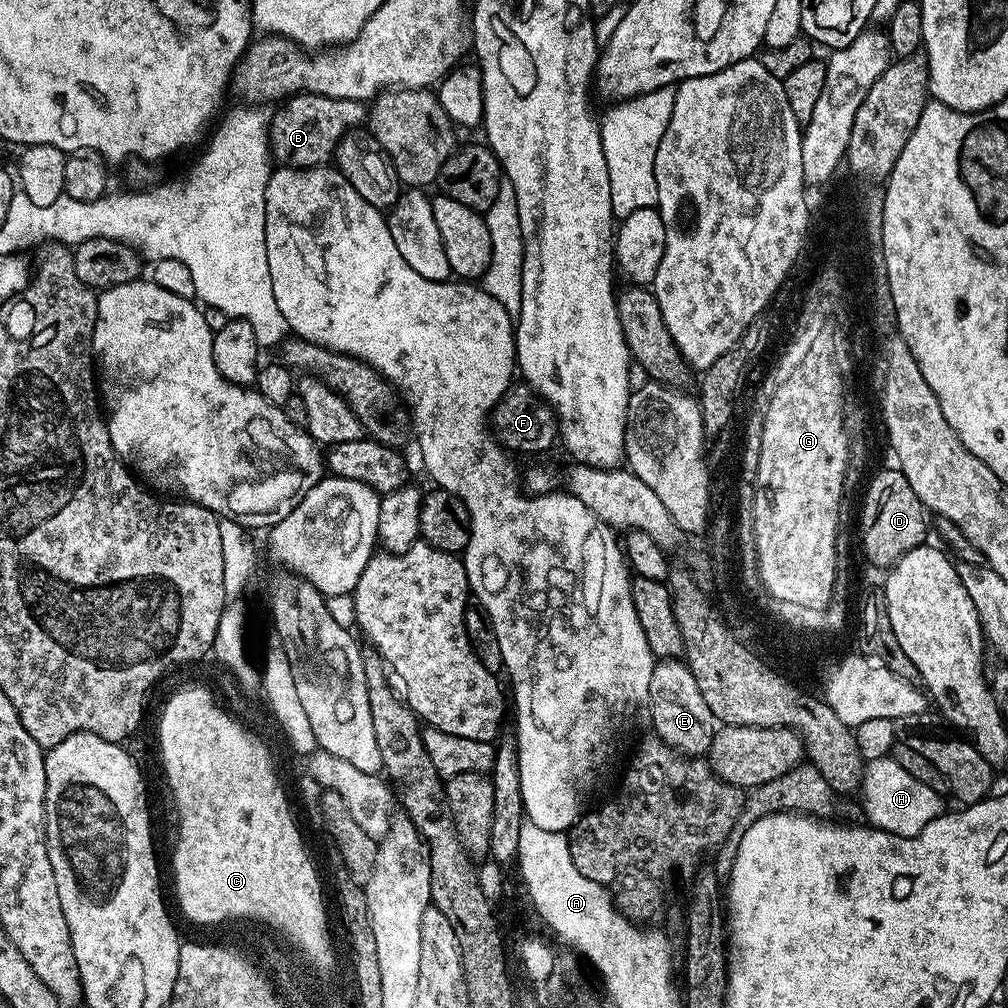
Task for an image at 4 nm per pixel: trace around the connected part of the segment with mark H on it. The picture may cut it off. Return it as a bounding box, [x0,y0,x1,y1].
[862,758,945,836]

